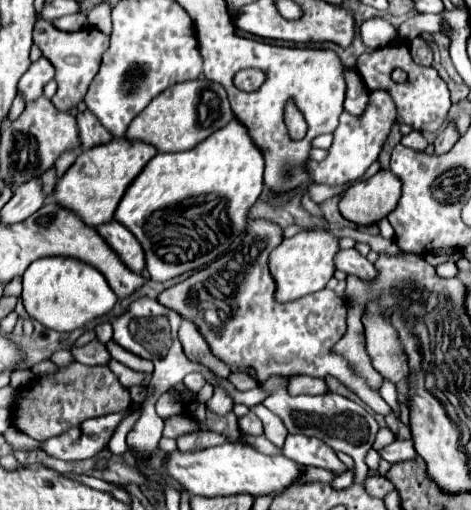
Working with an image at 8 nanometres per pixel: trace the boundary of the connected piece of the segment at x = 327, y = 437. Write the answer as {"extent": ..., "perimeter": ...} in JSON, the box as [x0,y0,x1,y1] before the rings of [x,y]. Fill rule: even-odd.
{"extent":[261,378,377,484],"perimeter":[[[271,378],[269,382],[261,384],[263,390],[269,390],[269,398],[263,402],[271,412],[275,412],[287,426],[291,434],[305,434],[315,436],[327,446],[331,446],[335,452],[345,452],[355,460],[355,480],[353,484],[363,484],[367,478],[367,466],[365,466],[365,454],[373,446],[377,436],[377,422],[373,414],[369,414],[363,406],[357,402],[339,396],[339,394],[319,394],[319,396],[289,396],[285,394],[285,378]]]}

